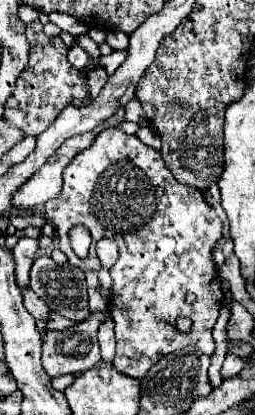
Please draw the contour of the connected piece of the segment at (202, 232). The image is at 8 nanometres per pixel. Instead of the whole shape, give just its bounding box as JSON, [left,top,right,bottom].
[45,129,223,379]

